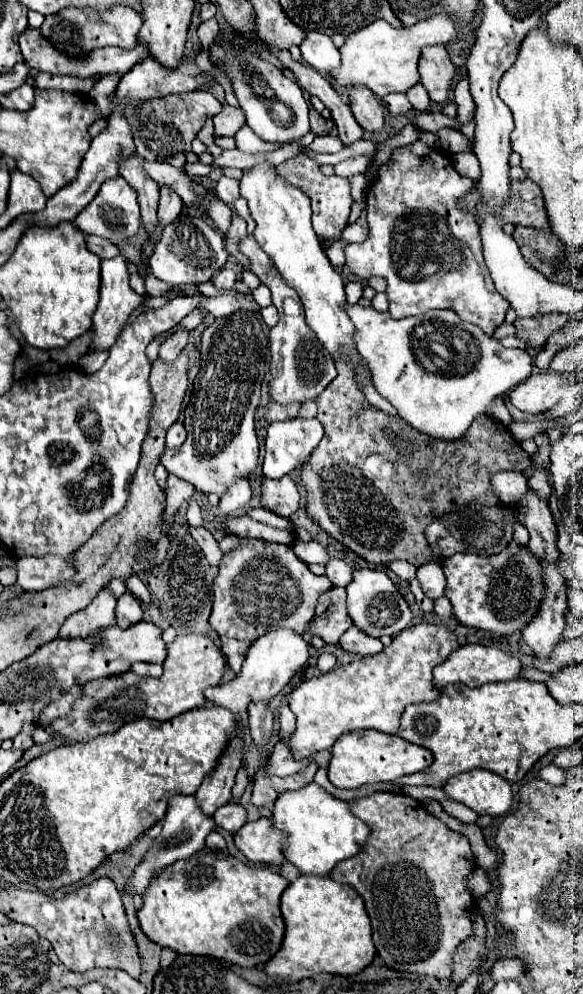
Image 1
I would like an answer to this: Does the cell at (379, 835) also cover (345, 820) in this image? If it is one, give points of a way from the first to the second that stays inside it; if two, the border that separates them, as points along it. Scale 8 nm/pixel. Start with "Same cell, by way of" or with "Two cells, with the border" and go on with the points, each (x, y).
Two cells, with the border (329, 876), (338, 862), (356, 856), (370, 835), (370, 827), (365, 822), (362, 822), (361, 818), (354, 816), (350, 812), (347, 802)

